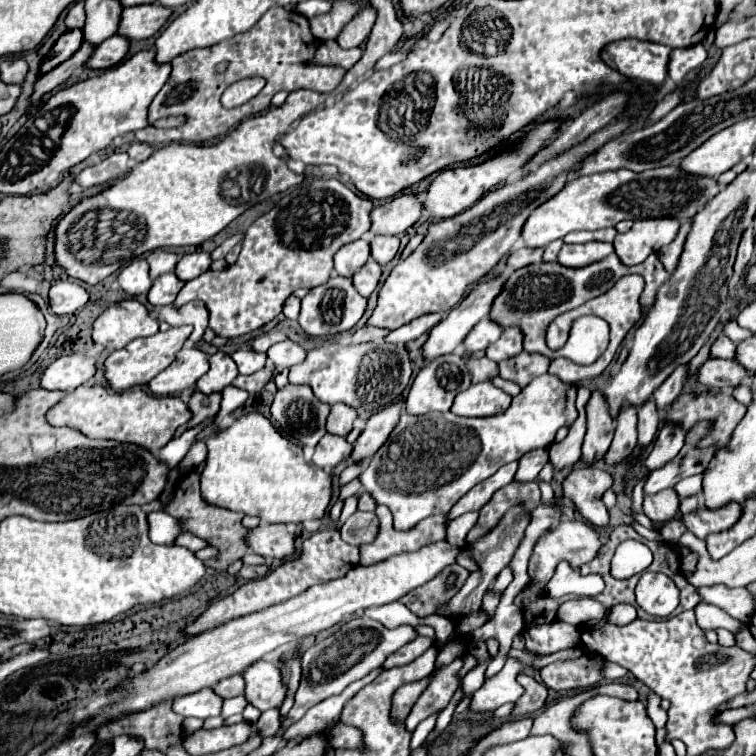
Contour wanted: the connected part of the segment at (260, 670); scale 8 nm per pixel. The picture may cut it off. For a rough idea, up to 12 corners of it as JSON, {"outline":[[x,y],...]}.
{"outline":[[266,660],[244,672],[244,696],[260,712],[282,706],[282,672]]}

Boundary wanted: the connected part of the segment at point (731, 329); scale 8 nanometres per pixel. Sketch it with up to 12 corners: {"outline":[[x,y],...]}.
{"outline":[[734,320],[726,322],[724,334],[734,342],[744,342],[752,332],[738,326]]}

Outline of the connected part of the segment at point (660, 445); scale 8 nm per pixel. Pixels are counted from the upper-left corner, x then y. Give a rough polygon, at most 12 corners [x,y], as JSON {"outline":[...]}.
{"outline":[[662,428],[644,460],[648,470],[662,468],[684,446],[684,432]]}

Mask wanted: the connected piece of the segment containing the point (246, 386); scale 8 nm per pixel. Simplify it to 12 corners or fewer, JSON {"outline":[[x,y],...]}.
{"outline":[[274,366],[234,378],[232,386],[260,392],[270,382]]}

